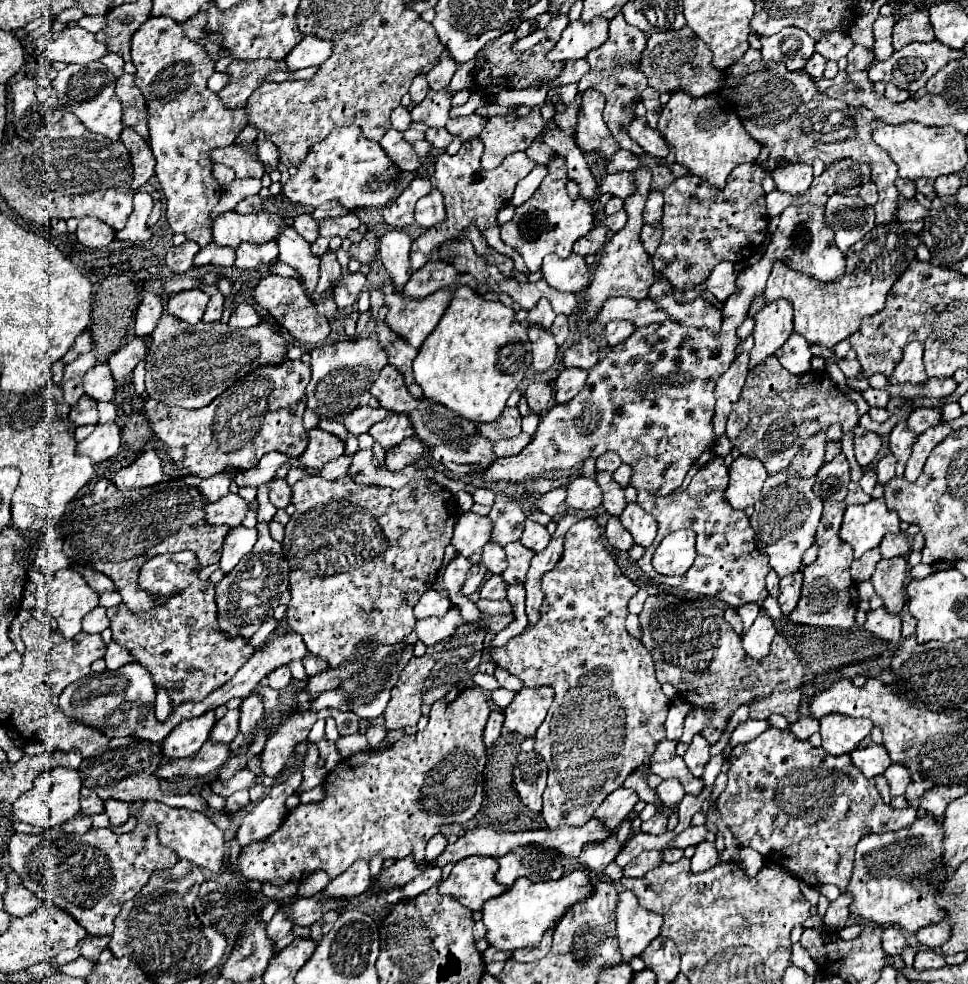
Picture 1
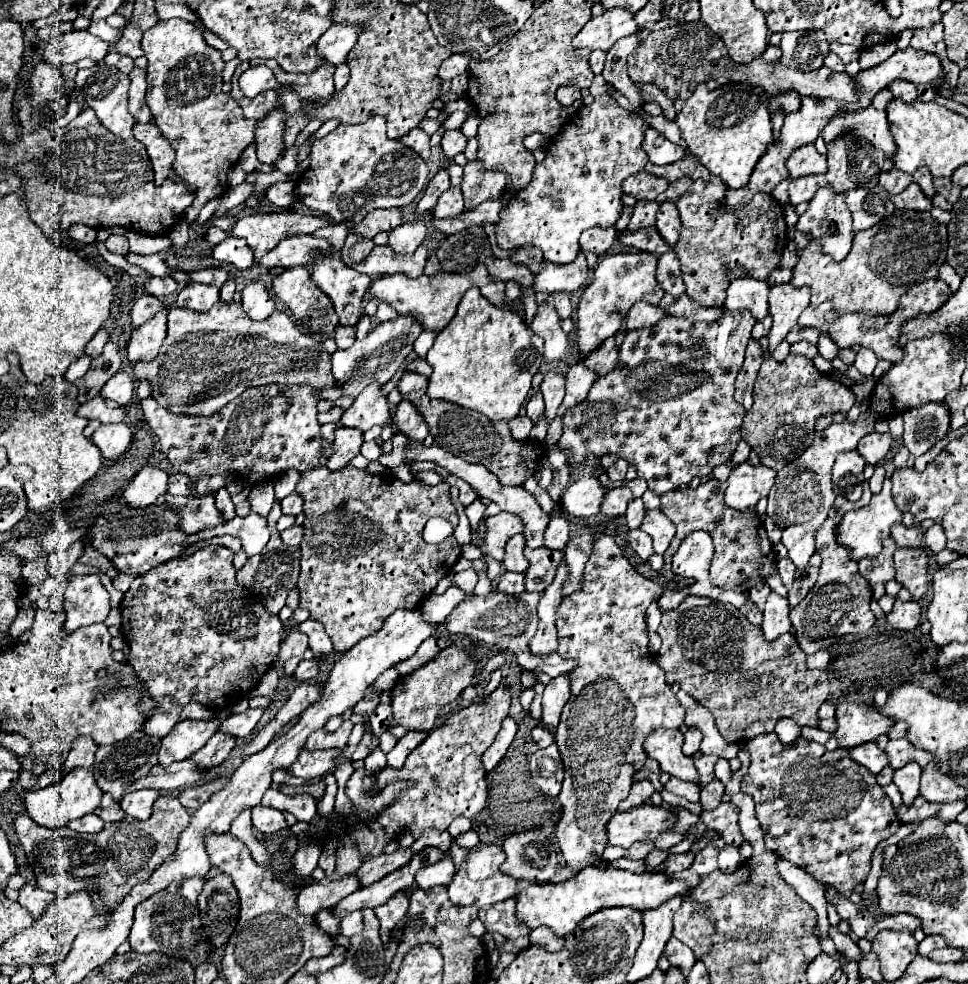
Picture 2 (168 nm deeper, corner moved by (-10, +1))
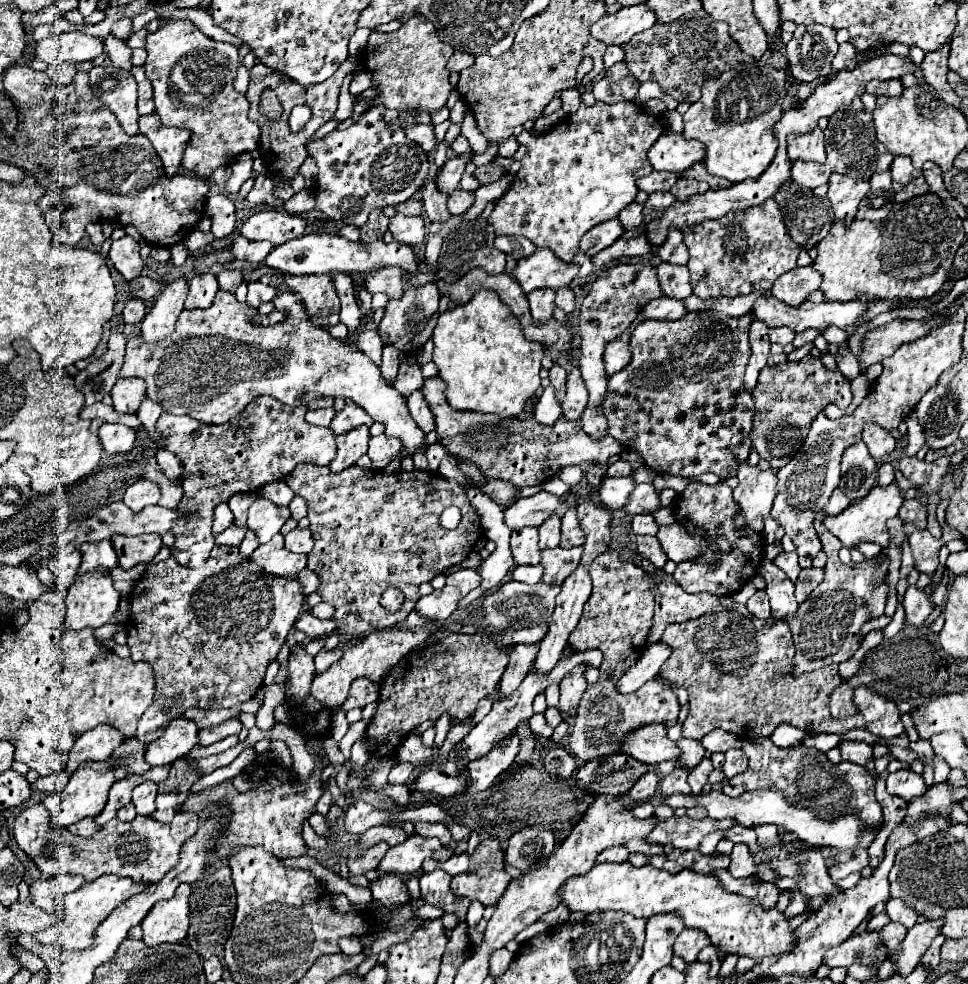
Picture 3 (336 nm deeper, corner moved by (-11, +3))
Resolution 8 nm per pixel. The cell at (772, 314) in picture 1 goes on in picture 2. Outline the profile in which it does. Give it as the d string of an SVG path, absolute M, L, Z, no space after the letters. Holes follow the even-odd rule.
M775 285L769 293L769 315L773 317L773 327L767 335L769 353L787 337L787 333L797 325L799 315L809 305L809 289L807 287L791 287L791 285Z

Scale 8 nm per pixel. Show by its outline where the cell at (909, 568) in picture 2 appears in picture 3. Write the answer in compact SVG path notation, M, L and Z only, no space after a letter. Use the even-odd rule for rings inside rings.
M906 523L904 529L914 553L914 569L920 573L934 573L938 569L938 553L942 547L940 539L932 537L928 529L918 529L912 523Z

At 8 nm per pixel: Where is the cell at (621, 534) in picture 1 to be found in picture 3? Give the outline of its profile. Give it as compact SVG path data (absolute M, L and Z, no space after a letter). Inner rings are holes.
M638 537L638 553L642 553L646 559L650 559L658 569L664 567L664 563L668 561L666 553L660 547L660 541L656 537Z

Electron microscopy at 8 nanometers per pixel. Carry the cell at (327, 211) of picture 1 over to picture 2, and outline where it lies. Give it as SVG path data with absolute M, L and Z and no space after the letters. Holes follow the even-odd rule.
M281 211L281 213L259 213L247 215L239 219L231 235L243 237L249 249L259 261L267 251L271 251L281 239L301 233L315 233L319 227L331 225L327 217L313 217L313 215L299 215L295 211Z

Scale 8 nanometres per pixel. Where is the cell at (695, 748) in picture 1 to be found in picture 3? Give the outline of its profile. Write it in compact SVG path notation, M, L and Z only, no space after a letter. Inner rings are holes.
M706 757L702 759L702 763L688 775L688 783L690 783L690 789L692 789L692 795L700 795L702 793L702 787L706 785L708 781L708 775L712 771L712 761Z

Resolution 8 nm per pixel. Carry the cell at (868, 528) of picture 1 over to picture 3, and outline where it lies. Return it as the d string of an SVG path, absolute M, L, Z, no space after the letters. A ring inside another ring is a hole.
M890 483L888 487L878 487L876 485L864 499L850 503L850 507L846 507L842 513L838 513L838 515L826 515L824 517L824 525L846 547L850 547L854 541L860 541L860 539L870 541L870 543L876 543L880 547L888 547L890 533L888 533L886 521L890 517L896 517L898 515L898 509L902 507L902 503L904 503L904 497L902 497L902 491L898 489L896 483Z

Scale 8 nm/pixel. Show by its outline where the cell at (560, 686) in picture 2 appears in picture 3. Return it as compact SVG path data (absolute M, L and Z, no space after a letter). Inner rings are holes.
M582 663L582 665L574 667L574 669L562 679L562 683L560 683L560 711L562 711L562 713L576 715L578 703L580 703L586 687L588 687L586 677L584 677L586 669L588 669L588 665Z

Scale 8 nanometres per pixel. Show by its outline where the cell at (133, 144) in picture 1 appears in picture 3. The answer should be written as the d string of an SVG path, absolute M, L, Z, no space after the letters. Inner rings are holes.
M156 113L140 117L138 123L140 123L140 133L152 141L156 153L160 155L166 175L168 177L176 175L182 163L186 143L190 139L190 131L180 127L164 127Z

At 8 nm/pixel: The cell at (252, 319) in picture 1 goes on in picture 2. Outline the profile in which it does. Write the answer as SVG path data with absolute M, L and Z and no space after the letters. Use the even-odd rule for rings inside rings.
M261 281L249 283L241 295L243 295L243 309L253 321L263 321L275 311L275 301L271 299L269 291Z

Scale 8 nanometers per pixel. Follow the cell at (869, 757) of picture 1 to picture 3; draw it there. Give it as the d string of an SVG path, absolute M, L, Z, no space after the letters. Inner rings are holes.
M842 741L840 745L840 755L844 761L852 761L858 765L866 765L872 759L872 747L862 741Z

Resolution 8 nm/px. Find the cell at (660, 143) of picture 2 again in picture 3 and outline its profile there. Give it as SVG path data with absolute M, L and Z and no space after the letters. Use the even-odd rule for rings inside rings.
M668 129L650 147L648 159L656 171L684 173L696 163L704 161L704 151L706 147L700 141L686 141L680 133Z

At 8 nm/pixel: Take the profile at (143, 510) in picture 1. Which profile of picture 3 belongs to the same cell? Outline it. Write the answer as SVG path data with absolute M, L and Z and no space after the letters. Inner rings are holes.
M138 535L138 537L112 537L114 549L118 553L118 565L122 569L132 569L138 563L150 563L158 549L162 547L160 535Z

